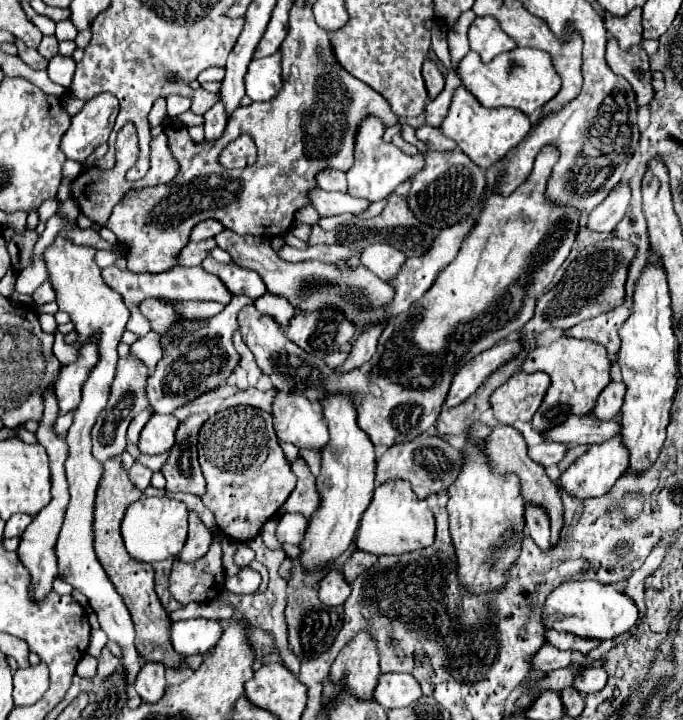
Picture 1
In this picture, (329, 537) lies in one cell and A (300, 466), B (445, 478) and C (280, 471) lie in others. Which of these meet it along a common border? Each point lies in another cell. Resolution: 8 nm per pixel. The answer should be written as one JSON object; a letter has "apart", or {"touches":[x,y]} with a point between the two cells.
{"A":{"touches":[318,496]},"B":{"touches":[374,471]},"C":"apart"}

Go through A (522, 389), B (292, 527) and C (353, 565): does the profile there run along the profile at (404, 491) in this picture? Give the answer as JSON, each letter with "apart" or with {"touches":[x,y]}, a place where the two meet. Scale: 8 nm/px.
{"A":"apart","B":"apart","C":{"touches":[366,551]}}

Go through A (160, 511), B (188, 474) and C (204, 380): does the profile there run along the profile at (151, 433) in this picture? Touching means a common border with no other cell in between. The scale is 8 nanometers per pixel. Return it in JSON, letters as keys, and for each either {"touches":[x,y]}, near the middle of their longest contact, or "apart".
{"A":"apart","B":{"touches":[174,437]},"C":{"touches":[161,413]}}

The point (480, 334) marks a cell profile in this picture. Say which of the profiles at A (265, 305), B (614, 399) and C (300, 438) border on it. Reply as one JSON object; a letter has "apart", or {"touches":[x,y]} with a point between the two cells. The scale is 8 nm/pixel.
{"A":{"touches":[269,315]},"B":"apart","C":{"touches":[296,392]}}

